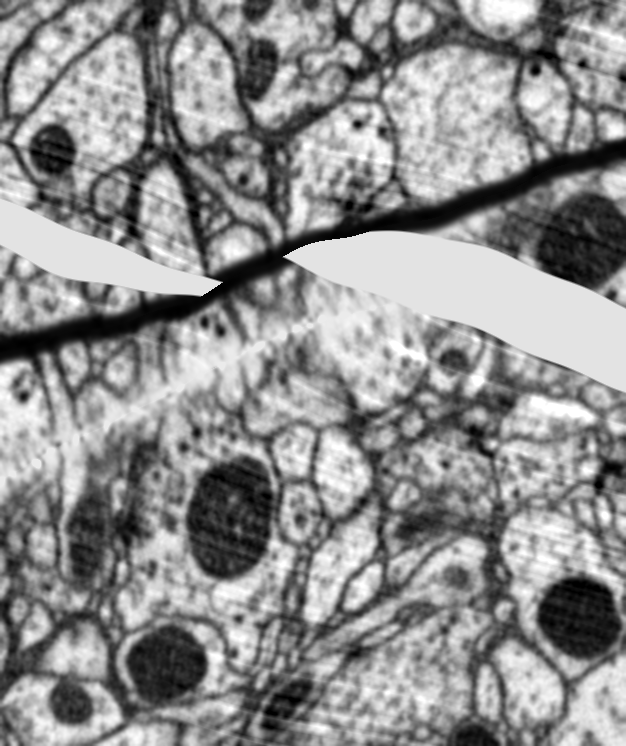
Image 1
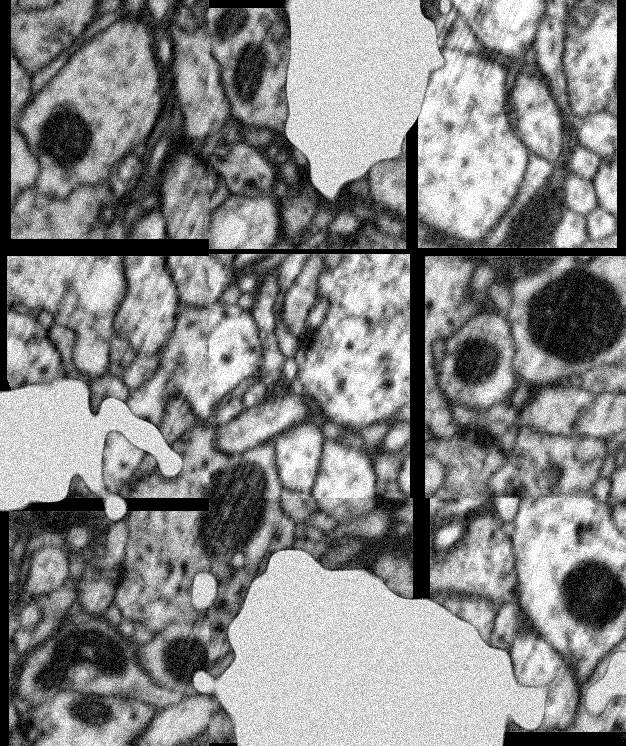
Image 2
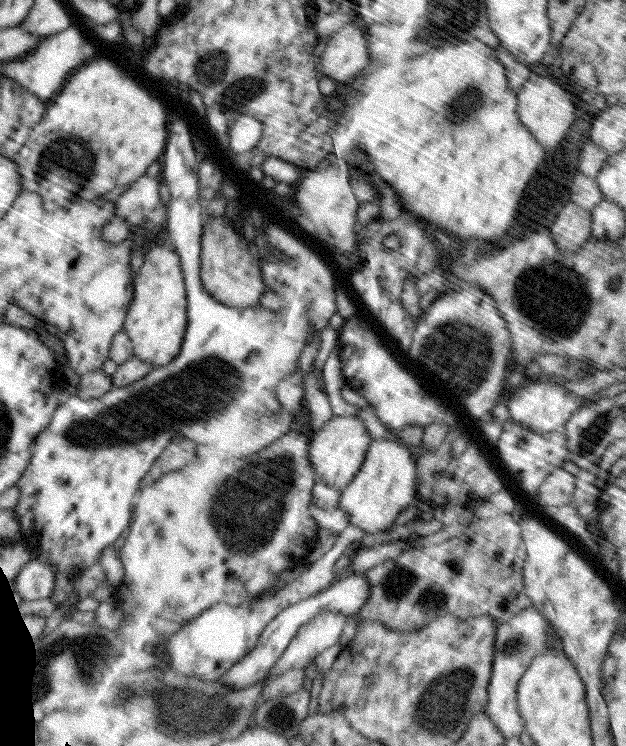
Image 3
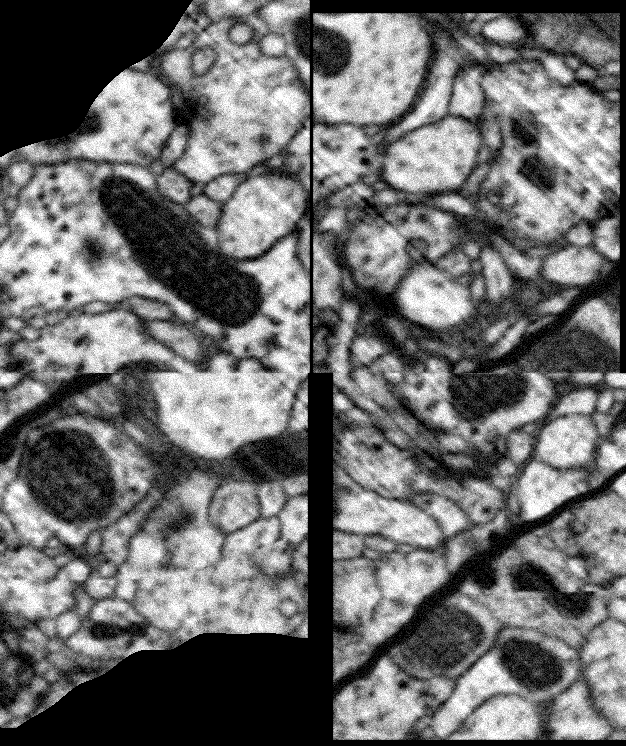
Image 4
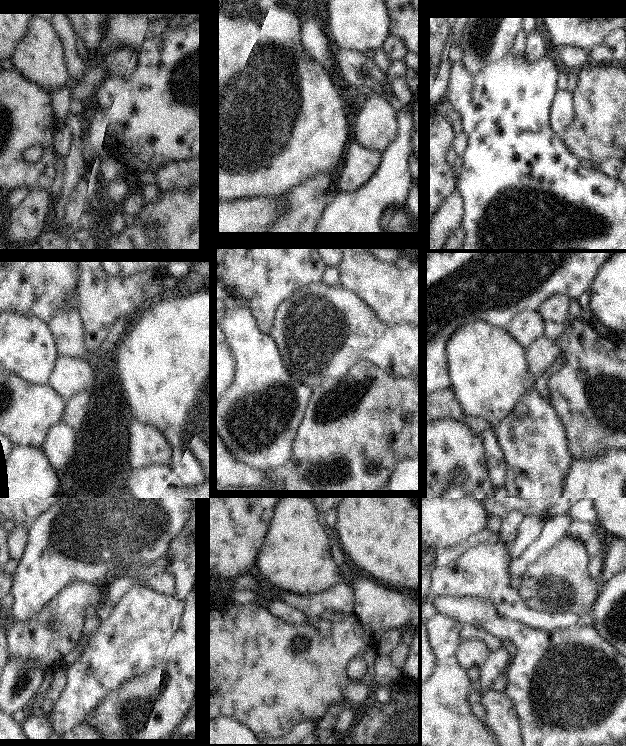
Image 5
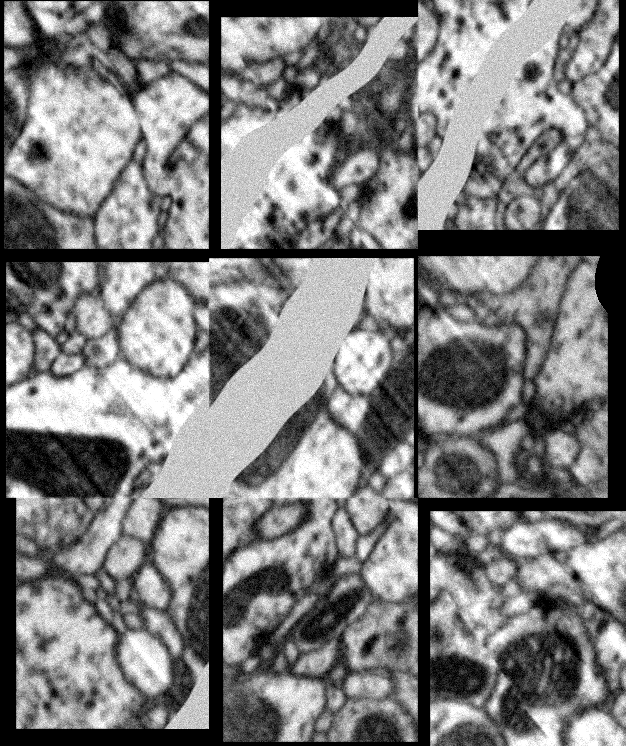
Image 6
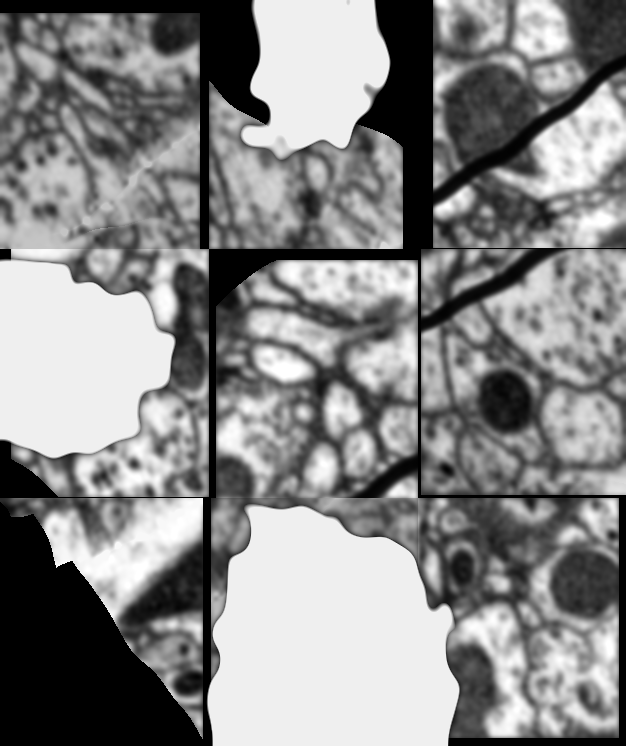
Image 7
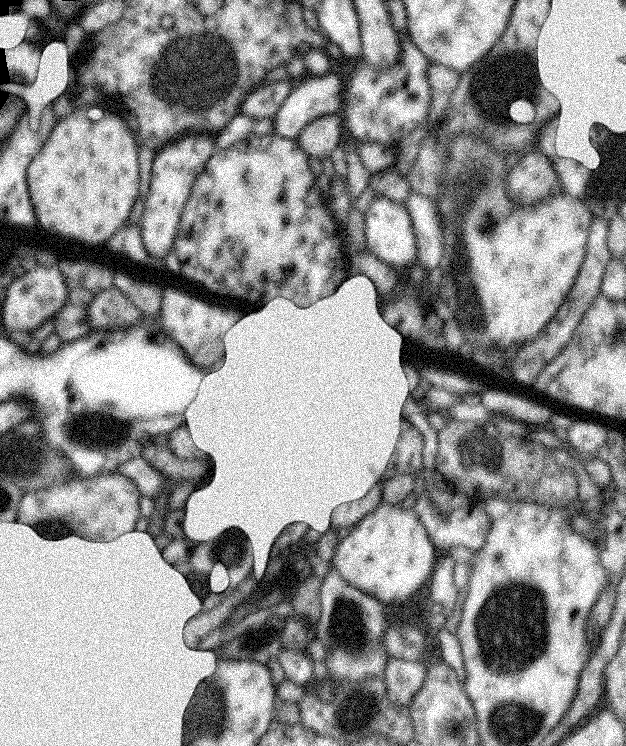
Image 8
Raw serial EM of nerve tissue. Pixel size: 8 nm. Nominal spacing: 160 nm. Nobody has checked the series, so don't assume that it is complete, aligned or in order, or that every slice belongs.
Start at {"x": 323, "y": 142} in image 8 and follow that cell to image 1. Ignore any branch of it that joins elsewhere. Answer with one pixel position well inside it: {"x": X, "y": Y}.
{"x": 376, "y": 11}

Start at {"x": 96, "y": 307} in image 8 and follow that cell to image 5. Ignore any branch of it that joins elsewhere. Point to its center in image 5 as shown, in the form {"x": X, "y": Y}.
{"x": 525, "y": 327}

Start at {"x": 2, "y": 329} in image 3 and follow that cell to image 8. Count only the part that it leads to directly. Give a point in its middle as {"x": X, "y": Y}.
{"x": 35, "y": 297}

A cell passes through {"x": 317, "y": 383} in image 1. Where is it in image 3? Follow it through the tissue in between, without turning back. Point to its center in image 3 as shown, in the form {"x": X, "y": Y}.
{"x": 248, "y": 437}

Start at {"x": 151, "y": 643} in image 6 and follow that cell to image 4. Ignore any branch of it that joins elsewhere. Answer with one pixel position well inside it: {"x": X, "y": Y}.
{"x": 431, "y": 297}

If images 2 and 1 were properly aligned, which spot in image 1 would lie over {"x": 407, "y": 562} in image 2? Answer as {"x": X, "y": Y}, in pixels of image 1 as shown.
{"x": 411, "y": 574}

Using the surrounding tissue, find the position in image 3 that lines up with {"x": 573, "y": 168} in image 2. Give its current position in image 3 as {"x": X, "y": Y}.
{"x": 572, "y": 155}

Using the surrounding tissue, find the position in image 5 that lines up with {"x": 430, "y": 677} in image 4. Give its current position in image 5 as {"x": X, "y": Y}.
{"x": 283, "y": 317}

